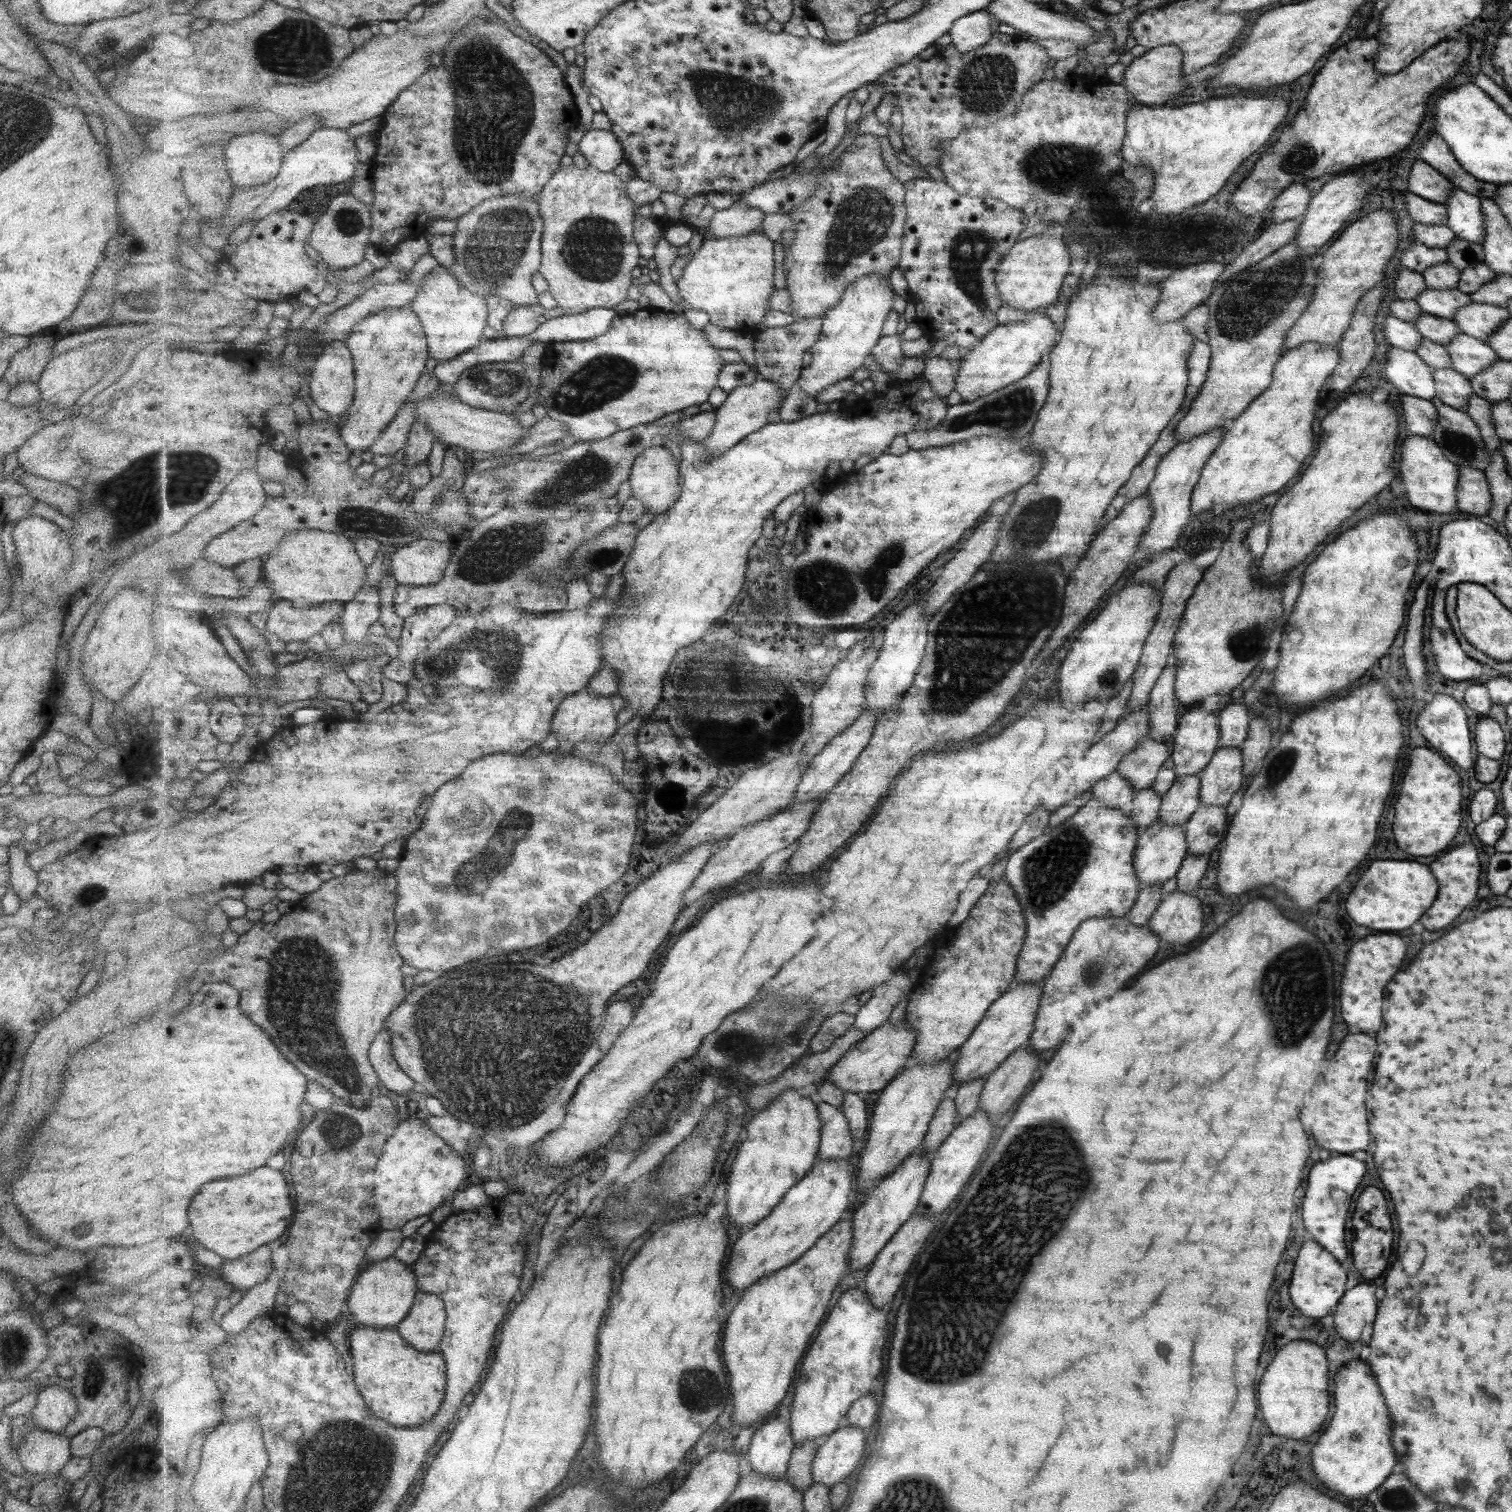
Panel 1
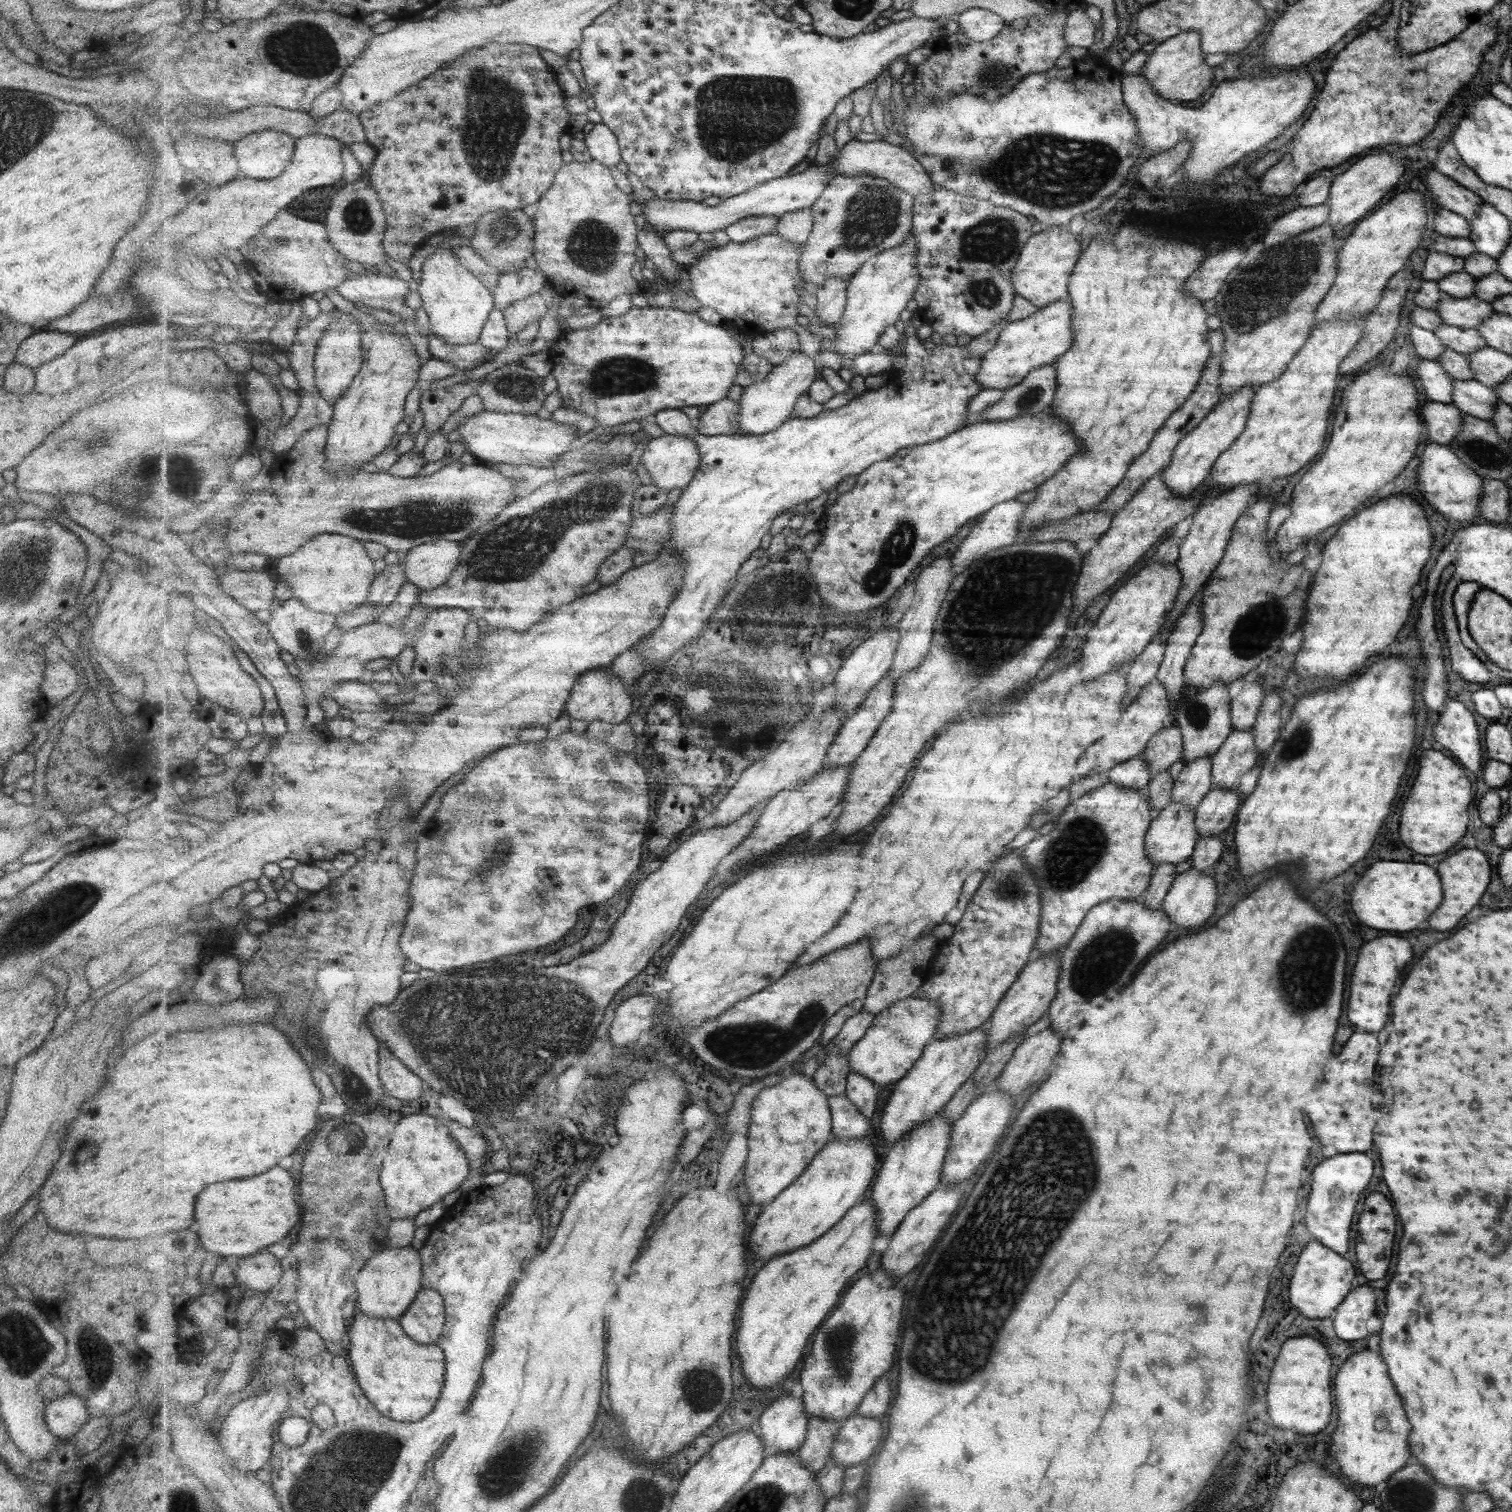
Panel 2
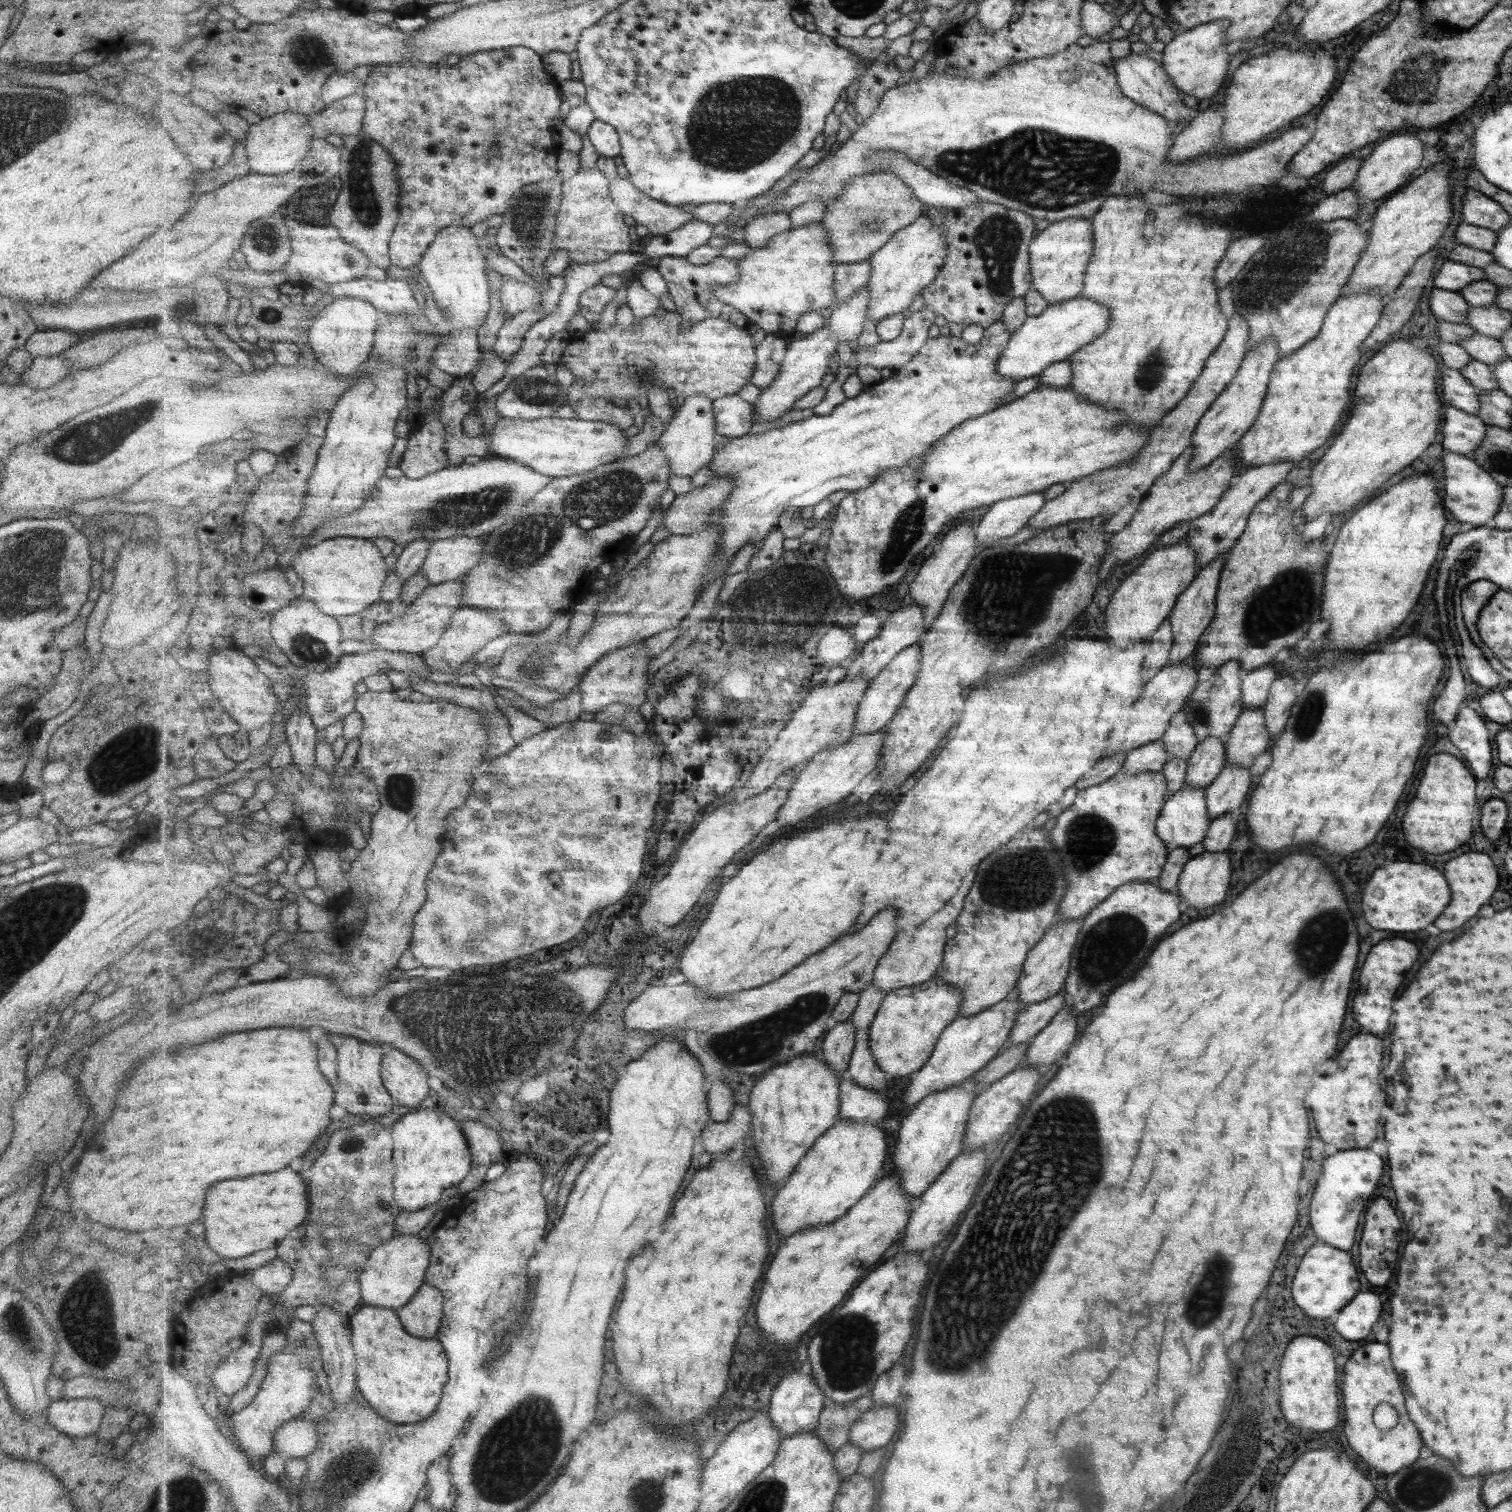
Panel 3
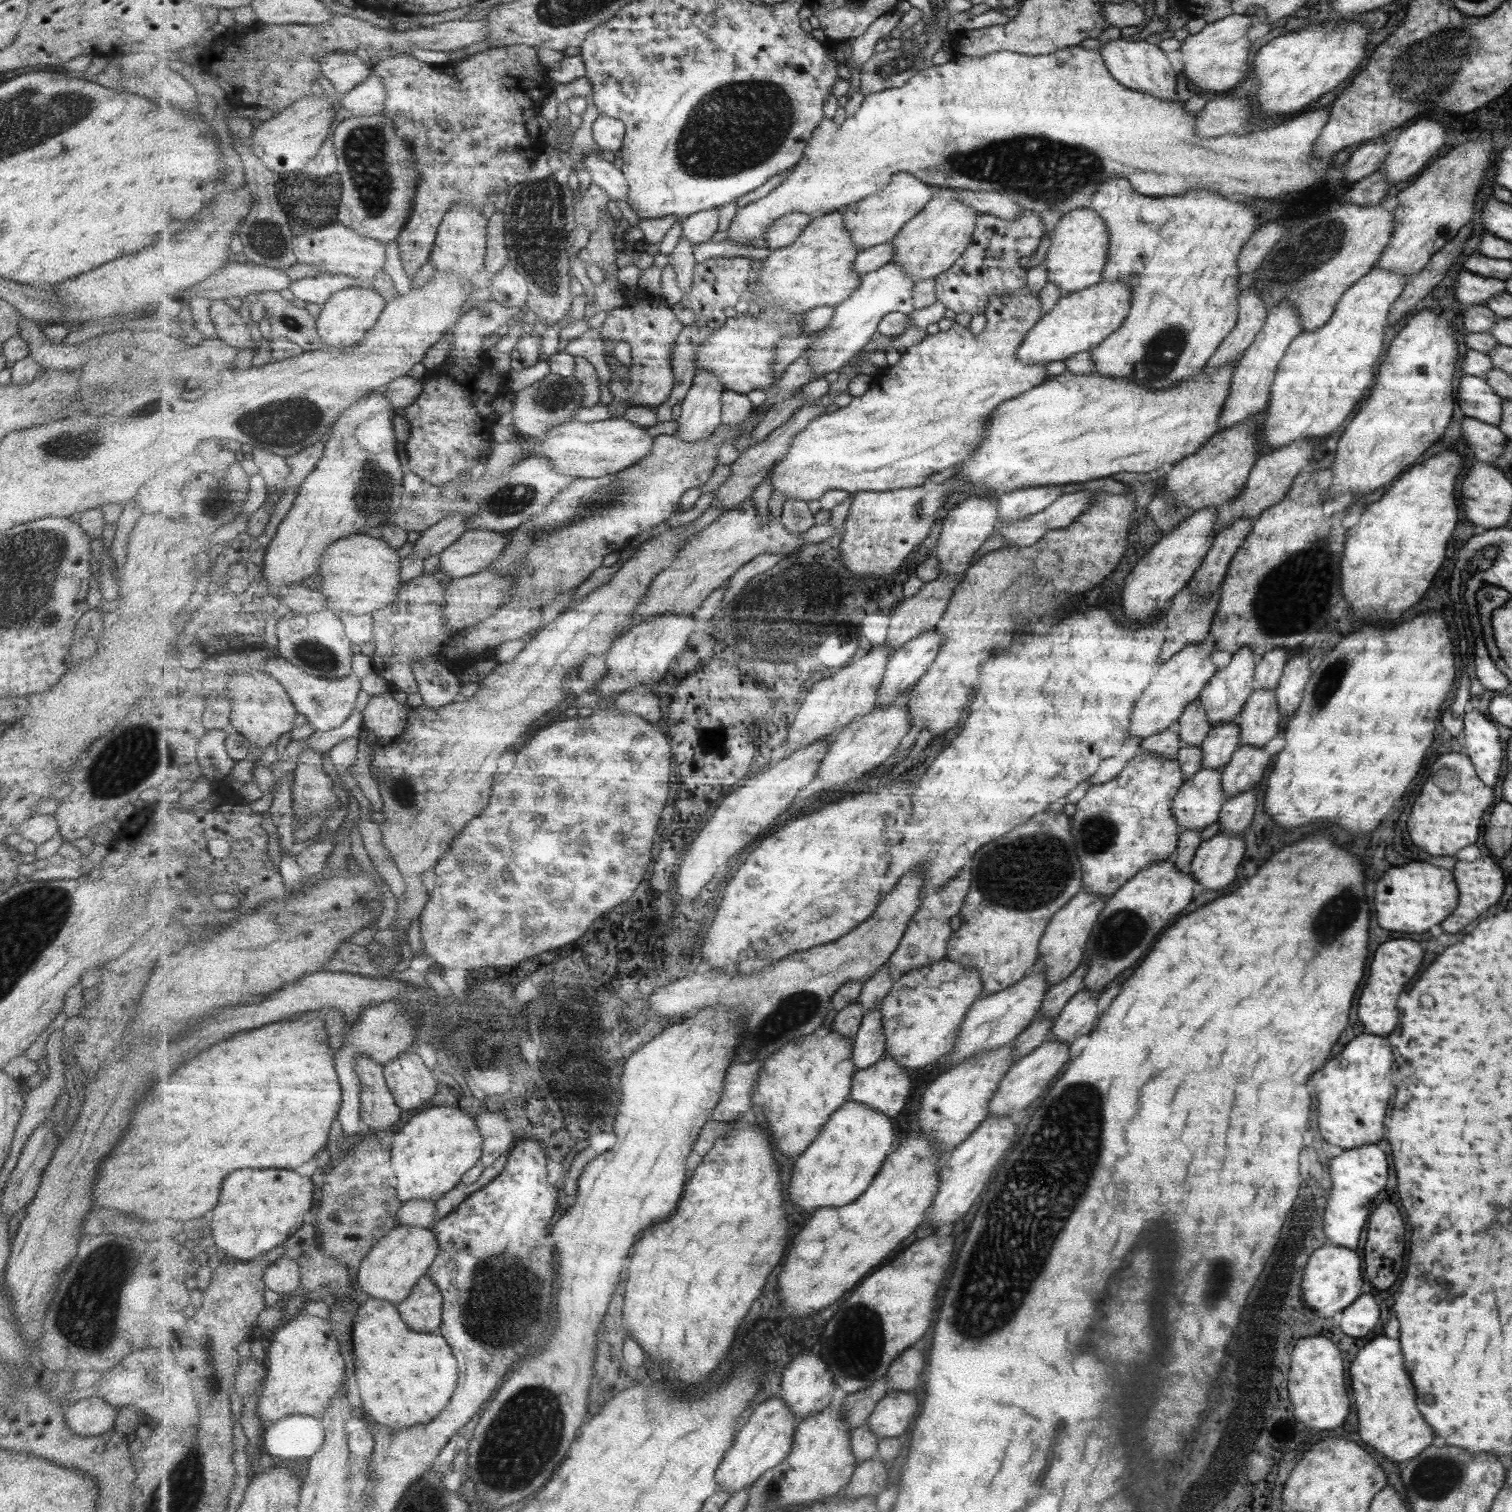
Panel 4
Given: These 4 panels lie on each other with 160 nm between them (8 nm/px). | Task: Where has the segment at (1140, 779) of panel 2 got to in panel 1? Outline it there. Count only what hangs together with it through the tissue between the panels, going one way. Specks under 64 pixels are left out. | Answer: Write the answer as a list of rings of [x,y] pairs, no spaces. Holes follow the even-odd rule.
[[[1117,772],[1109,773],[1098,780],[1091,788],[1092,798],[1101,801],[1106,807],[1121,808],[1132,802],[1135,790],[1131,783]]]

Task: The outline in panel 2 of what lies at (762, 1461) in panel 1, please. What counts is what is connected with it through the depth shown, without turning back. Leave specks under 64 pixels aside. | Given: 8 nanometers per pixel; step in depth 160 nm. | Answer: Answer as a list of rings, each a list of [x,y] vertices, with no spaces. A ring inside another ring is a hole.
[[[781,1396],[757,1422],[757,1430],[767,1445],[767,1456],[775,1453],[797,1453],[808,1437],[810,1425],[803,1396]]]

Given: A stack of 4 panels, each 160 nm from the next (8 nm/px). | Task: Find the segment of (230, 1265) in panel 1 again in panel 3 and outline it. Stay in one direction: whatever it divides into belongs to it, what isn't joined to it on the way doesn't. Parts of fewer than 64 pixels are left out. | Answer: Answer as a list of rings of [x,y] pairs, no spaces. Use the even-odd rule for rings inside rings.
[[[278,1256],[250,1272],[255,1286],[264,1293],[275,1295],[283,1292],[294,1281],[294,1270],[288,1262]]]

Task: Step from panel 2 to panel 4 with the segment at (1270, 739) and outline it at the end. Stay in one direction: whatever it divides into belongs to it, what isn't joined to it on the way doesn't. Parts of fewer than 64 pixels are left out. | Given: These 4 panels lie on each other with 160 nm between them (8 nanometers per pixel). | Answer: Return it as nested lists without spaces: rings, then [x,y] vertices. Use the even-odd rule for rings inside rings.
[[[1300,655],[1285,663],[1277,686],[1274,688],[1280,715],[1293,714],[1300,705],[1307,679],[1311,673],[1309,661],[1307,656]]]

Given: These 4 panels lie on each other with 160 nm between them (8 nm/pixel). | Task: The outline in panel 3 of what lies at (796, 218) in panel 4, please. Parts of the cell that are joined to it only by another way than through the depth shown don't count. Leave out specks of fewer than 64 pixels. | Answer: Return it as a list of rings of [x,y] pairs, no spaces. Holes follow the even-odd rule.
[[[777,212],[759,214],[743,227],[745,230],[745,244],[752,249],[768,246],[769,241],[779,233],[792,229],[790,213]]]

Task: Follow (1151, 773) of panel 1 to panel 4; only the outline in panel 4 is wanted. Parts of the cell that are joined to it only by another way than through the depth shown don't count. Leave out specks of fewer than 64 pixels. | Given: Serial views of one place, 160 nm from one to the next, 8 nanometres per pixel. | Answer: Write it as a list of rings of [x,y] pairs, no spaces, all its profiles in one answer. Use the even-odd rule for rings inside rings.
[[[1198,698],[1186,706],[1175,722],[1175,728],[1181,744],[1199,747],[1205,740],[1212,727]]]

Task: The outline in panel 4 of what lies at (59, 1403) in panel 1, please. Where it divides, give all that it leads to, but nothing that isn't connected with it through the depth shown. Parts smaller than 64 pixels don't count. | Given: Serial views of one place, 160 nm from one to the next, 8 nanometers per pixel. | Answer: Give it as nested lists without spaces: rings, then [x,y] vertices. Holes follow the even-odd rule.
[[[93,1394],[71,1403],[64,1411],[69,1429],[84,1437],[93,1437],[111,1430],[116,1417],[116,1407]]]

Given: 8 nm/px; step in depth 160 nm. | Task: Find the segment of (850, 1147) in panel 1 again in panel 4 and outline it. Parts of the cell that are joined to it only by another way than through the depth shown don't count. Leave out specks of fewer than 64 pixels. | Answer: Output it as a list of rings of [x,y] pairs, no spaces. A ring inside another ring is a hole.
[[[885,1054],[875,1066],[855,1073],[851,1100],[895,1118],[905,1108],[911,1088],[911,1070],[899,1066],[895,1057]]]

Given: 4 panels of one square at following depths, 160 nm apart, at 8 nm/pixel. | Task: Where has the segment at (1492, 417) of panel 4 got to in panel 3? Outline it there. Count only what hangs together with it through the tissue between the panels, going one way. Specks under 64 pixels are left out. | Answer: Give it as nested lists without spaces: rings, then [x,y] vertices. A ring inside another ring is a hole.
[[[1441,367],[1439,394],[1446,406],[1466,411],[1467,414],[1477,414],[1479,410],[1478,396],[1480,389],[1475,388],[1458,370]]]

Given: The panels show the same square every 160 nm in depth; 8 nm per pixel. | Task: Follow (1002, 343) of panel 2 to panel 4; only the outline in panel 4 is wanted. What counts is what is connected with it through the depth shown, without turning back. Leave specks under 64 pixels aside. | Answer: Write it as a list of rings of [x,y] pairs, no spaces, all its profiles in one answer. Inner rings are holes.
[[[1099,281],[1087,289],[1065,292],[1053,308],[1042,314],[1026,333],[1017,350],[1023,364],[1045,365],[1053,360],[1065,360],[1077,353],[1091,351],[1105,341],[1129,316],[1131,287],[1125,281]]]

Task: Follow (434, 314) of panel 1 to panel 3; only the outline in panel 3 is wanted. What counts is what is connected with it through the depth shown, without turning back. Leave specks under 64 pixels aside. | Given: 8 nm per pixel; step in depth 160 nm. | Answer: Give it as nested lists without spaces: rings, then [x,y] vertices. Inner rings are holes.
[[[451,225],[443,229],[431,243],[418,268],[435,298],[437,308],[450,315],[445,318],[444,328],[463,330],[484,325],[492,307],[490,278],[487,258],[479,248],[479,238],[470,227]]]

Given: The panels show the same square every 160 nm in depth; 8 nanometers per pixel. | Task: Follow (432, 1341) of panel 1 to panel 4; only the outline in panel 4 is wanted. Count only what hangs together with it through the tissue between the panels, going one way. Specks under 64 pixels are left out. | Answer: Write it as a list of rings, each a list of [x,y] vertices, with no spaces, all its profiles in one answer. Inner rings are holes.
[[[428,1275],[422,1276],[407,1300],[396,1304],[411,1329],[442,1332],[444,1294]]]

